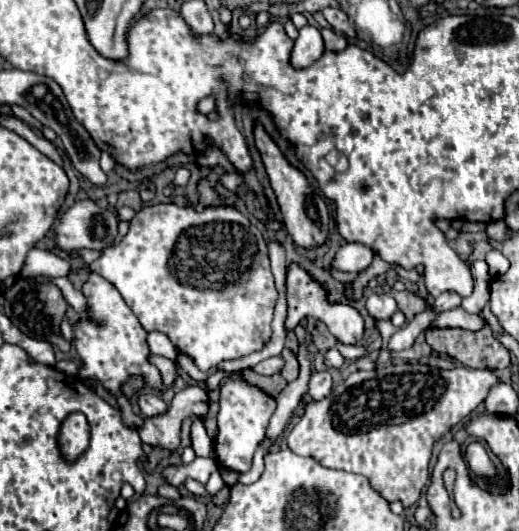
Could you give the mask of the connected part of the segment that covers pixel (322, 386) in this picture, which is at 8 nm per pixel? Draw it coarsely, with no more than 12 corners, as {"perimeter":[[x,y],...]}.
{"perimeter":[[312,373],[308,393],[314,401],[326,397],[332,389],[332,377]]}

